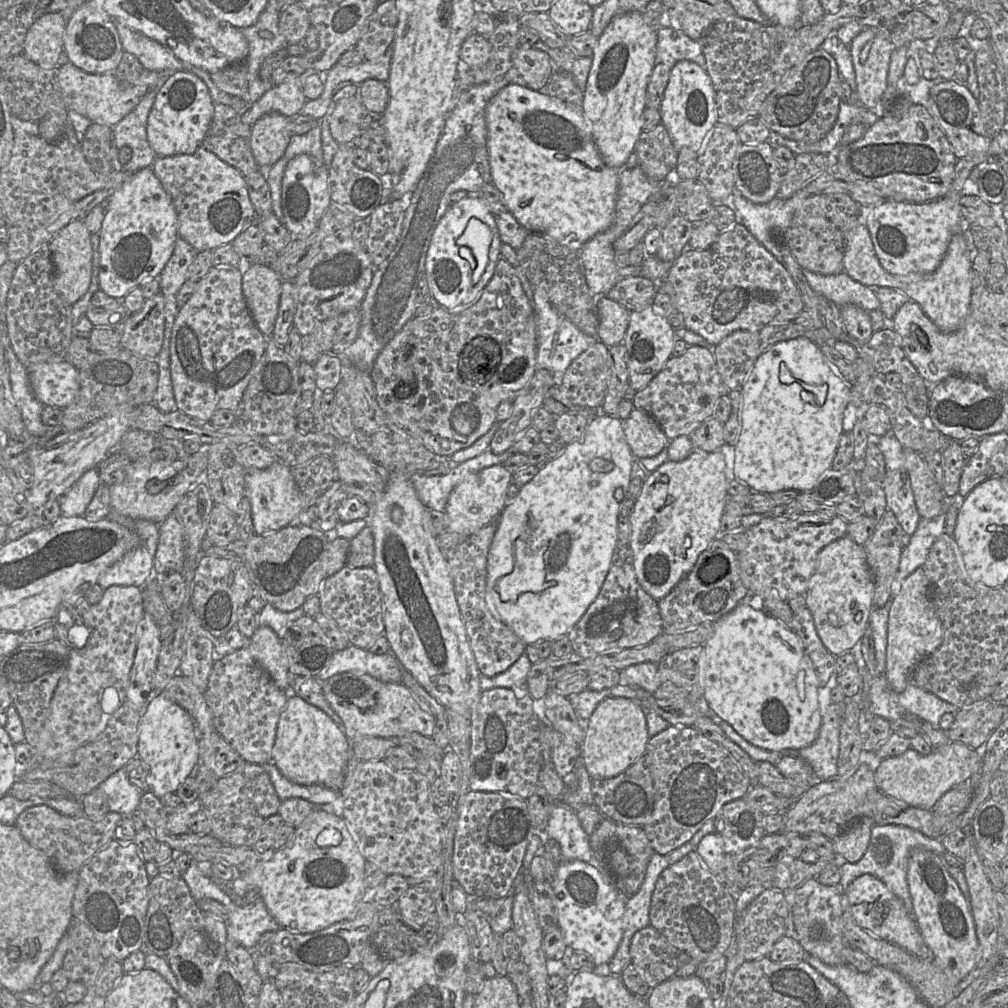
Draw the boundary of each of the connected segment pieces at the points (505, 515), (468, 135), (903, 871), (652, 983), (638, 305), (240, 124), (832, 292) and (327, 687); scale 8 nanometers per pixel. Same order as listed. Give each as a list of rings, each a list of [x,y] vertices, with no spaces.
[[[598,411],[598,414],[590,419],[583,436],[568,444],[562,455],[540,468],[531,481],[520,487],[516,499],[511,504],[506,505],[499,515],[497,529],[488,553],[485,601],[492,615],[509,626],[526,645],[545,640],[555,642],[562,637],[566,637],[598,596],[606,575],[614,562],[614,555],[617,550],[618,513],[620,503],[628,496],[634,460],[637,459],[634,458],[627,443],[623,421],[617,416],[609,416]]]
[[[515,67],[511,68],[504,76],[492,81],[472,85],[460,98],[455,108],[446,120],[442,134],[437,142],[434,153],[416,186],[410,194],[410,200],[405,209],[402,232],[391,254],[380,266],[375,268],[373,278],[360,306],[361,323],[359,334],[353,344],[348,347],[340,358],[343,364],[350,364],[364,371],[370,370],[376,357],[384,346],[415,317],[420,293],[420,282],[426,277],[425,262],[433,233],[451,204],[451,196],[457,191],[466,191],[470,195],[479,195],[480,189],[491,182],[491,169],[487,148],[487,123],[486,108],[490,100],[505,86],[514,83],[520,77]]]
[[[893,824],[874,825],[871,830],[870,842],[863,857],[855,862],[844,862],[841,864],[840,887],[844,893],[849,884],[863,874],[871,874],[882,882],[904,903],[906,909],[913,914],[912,900],[907,883],[908,858],[913,848],[923,848],[942,856],[944,849],[941,839],[930,838],[919,831],[911,828]]]
[[[651,925],[633,935],[629,954],[631,963],[652,989],[673,978],[679,968],[678,951]]]
[[[643,276],[623,277],[607,294],[628,311],[641,311],[652,306],[656,286],[652,280]]]
[[[215,103],[213,118],[201,146],[235,167],[244,177],[249,177],[260,171],[251,149],[251,131],[252,127],[245,124],[232,107]]]
[[[809,270],[803,274],[810,287],[837,306],[855,305],[867,312],[880,309],[880,301],[873,289],[850,278],[845,272],[822,275]]]
[[[340,673],[321,682],[328,703],[344,724],[350,739],[364,737],[397,738],[410,733],[432,737],[435,717],[402,683],[385,683],[368,674]]]

